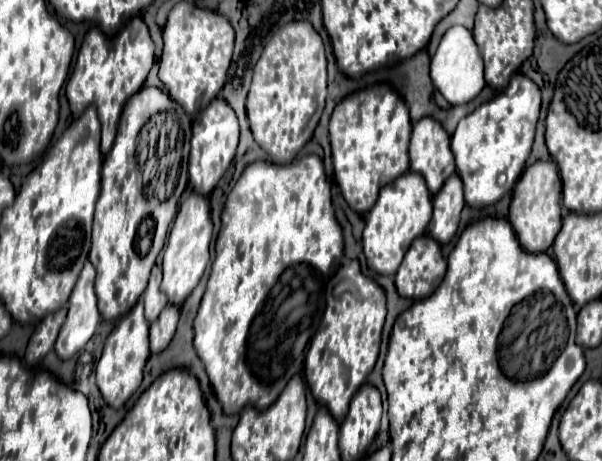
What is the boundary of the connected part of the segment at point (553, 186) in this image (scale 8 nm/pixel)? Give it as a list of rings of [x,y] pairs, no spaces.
[[[536,161],[536,163],[532,163],[522,173],[518,183],[514,185],[508,221],[512,223],[520,245],[528,253],[542,253],[542,251],[546,251],[552,245],[554,237],[558,235],[558,231],[562,227],[560,197],[562,197],[562,181],[560,181],[558,167],[556,167],[554,161]]]

